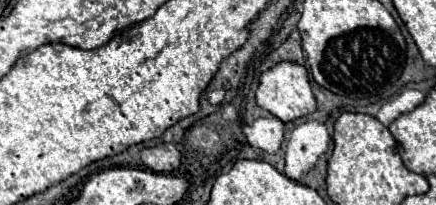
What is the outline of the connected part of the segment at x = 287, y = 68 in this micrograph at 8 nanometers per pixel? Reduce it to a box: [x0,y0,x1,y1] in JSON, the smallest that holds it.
[256,61,316,123]

